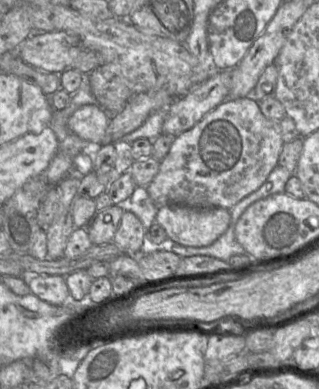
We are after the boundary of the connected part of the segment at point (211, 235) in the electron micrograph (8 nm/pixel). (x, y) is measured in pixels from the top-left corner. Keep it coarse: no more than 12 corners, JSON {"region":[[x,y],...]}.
{"region":[[162,206],[155,217],[170,240],[211,245],[227,230],[220,207]]}

